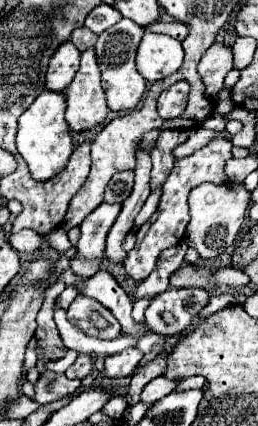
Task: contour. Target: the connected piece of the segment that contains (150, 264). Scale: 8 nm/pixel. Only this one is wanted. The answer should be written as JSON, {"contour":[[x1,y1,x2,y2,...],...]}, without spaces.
{"contour":[[217,138,217,140,213,140,213,144,207,144,205,148,193,152,191,156,175,160,173,170,171,170,171,174,167,176,167,180,163,184,163,196,161,196,157,212,149,220,151,224,147,222,137,230,137,244,129,252,129,256,125,260,125,270,133,280,137,280,137,282,145,280,153,272,159,254,165,248,175,246,175,244,179,244,183,240,185,228,187,228,190,221,188,196,191,188,197,186,197,184,203,184,203,182,211,182,211,184,227,184,229,182,227,174,223,172,223,166,225,166,225,162,229,158,231,158,231,142,225,140,225,138]]}

